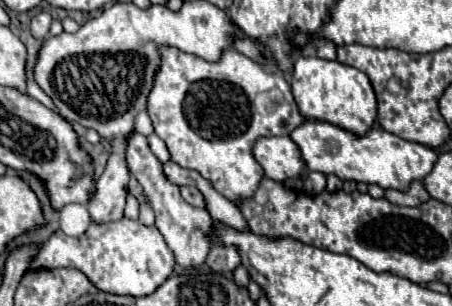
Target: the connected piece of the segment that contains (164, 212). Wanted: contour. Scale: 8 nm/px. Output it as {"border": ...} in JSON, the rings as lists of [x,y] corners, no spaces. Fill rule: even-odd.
{"border":[[[133,130],[127,136],[127,148],[125,148],[125,158],[127,158],[127,166],[133,172],[133,176],[137,178],[137,182],[145,188],[151,208],[155,212],[155,226],[157,230],[163,234],[167,246],[171,248],[171,252],[175,254],[175,260],[179,266],[189,268],[189,266],[199,266],[205,262],[207,252],[211,242],[215,242],[215,228],[213,228],[213,218],[207,210],[195,208],[191,204],[187,204],[181,194],[179,188],[175,184],[169,184],[161,162],[155,158],[155,154],[149,150],[147,146],[147,138],[143,134],[139,134],[137,130]]]}

